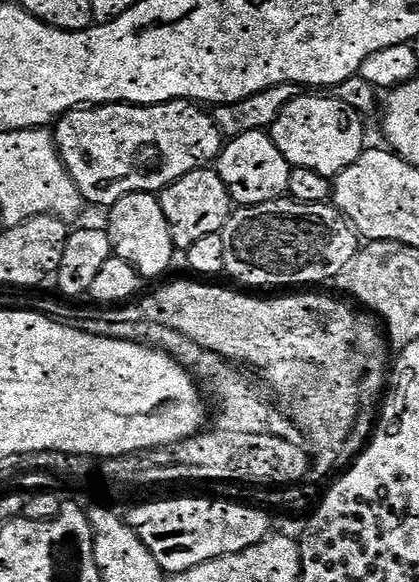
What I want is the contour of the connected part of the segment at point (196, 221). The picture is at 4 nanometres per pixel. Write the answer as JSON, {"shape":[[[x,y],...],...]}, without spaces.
{"shape":[[[215,168],[194,170],[181,176],[172,186],[162,190],[158,200],[165,212],[165,220],[169,224],[176,247],[183,252],[197,244],[201,236],[220,233],[233,213],[231,193],[225,188],[219,171]]]}

